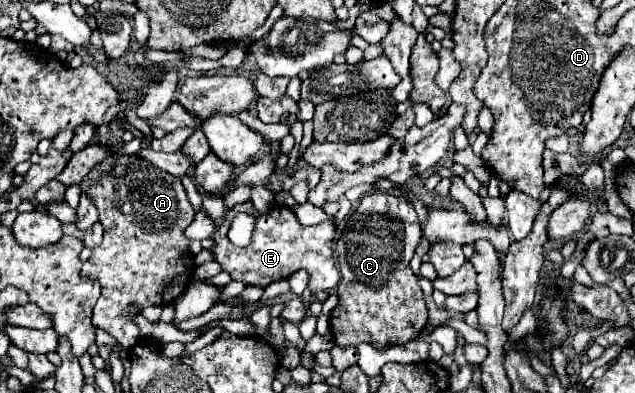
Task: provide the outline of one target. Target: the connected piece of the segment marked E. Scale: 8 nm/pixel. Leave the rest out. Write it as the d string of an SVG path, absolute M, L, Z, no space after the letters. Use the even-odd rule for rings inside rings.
M245 201L241 205L235 205L225 215L225 221L219 225L219 229L213 233L215 245L211 247L211 253L213 253L215 261L221 265L221 269L227 271L233 281L241 281L243 285L267 287L273 281L287 279L291 273L295 273L299 269L307 269L307 273L309 273L307 287L313 293L331 291L339 283L339 271L333 261L333 235L335 235L335 225L319 223L313 227L305 227L299 223L293 209L287 205L273 203L267 213L257 213L253 203ZM237 213L247 213L247 215L255 217L253 239L247 247L235 247L227 237L231 221L235 219Z

